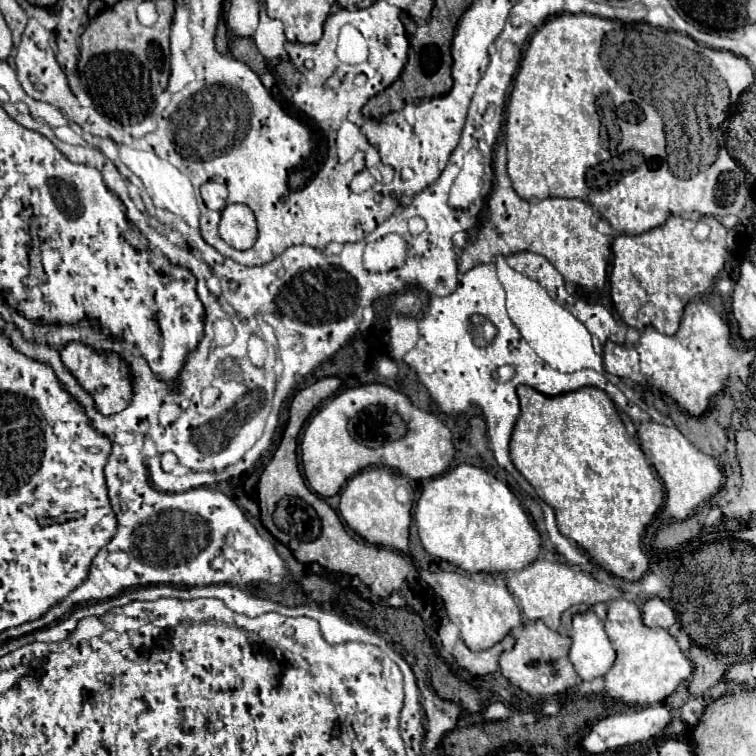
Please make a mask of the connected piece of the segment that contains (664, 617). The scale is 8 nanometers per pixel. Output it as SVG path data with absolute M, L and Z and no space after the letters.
M650 597L640 605L640 613L642 613L642 623L646 627L662 627L662 629L670 629L676 623L676 615L674 611L658 597Z

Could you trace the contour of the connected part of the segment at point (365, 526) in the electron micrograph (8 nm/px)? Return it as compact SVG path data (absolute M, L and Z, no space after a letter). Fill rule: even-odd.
M372 467L366 471L360 471L354 475L346 489L340 494L339 512L348 523L352 531L356 531L360 537L364 537L368 543L394 547L398 551L408 553L408 531L412 521L412 503L414 503L414 491L410 483L400 475L384 467ZM398 487L408 489L408 501L400 503L396 497Z

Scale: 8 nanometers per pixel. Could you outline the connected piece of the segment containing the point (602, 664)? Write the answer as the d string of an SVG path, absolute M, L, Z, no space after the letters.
M592 609L574 615L570 639L572 647L568 657L584 681L602 677L612 667L616 651L604 631L604 621L600 621Z

